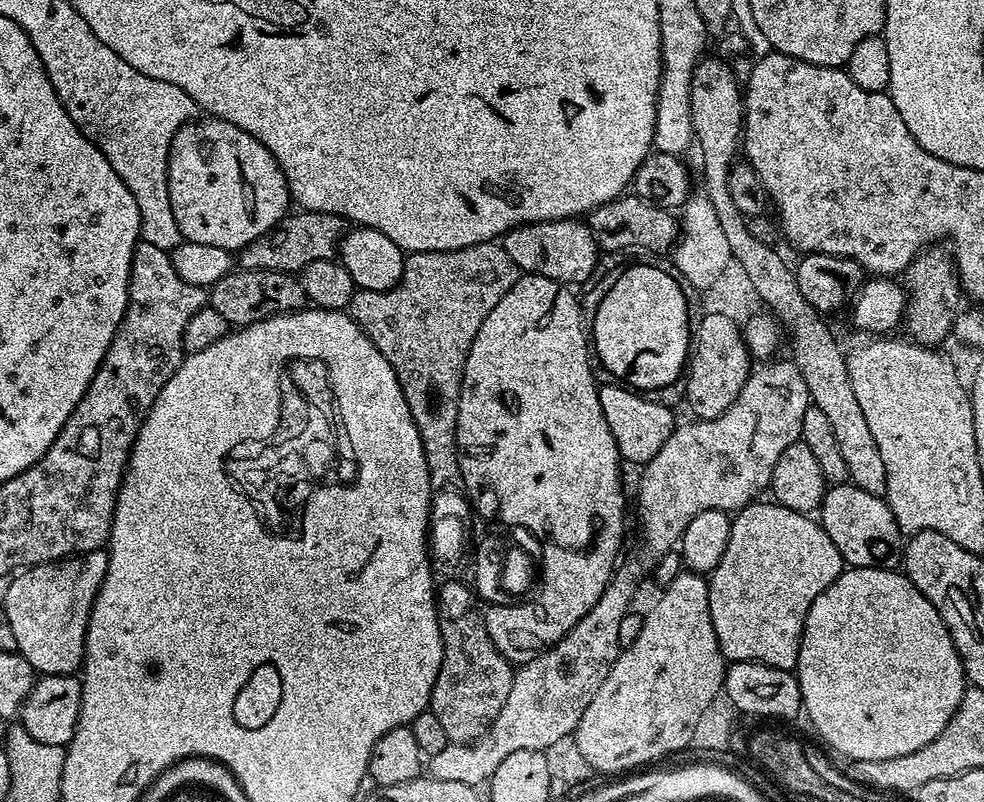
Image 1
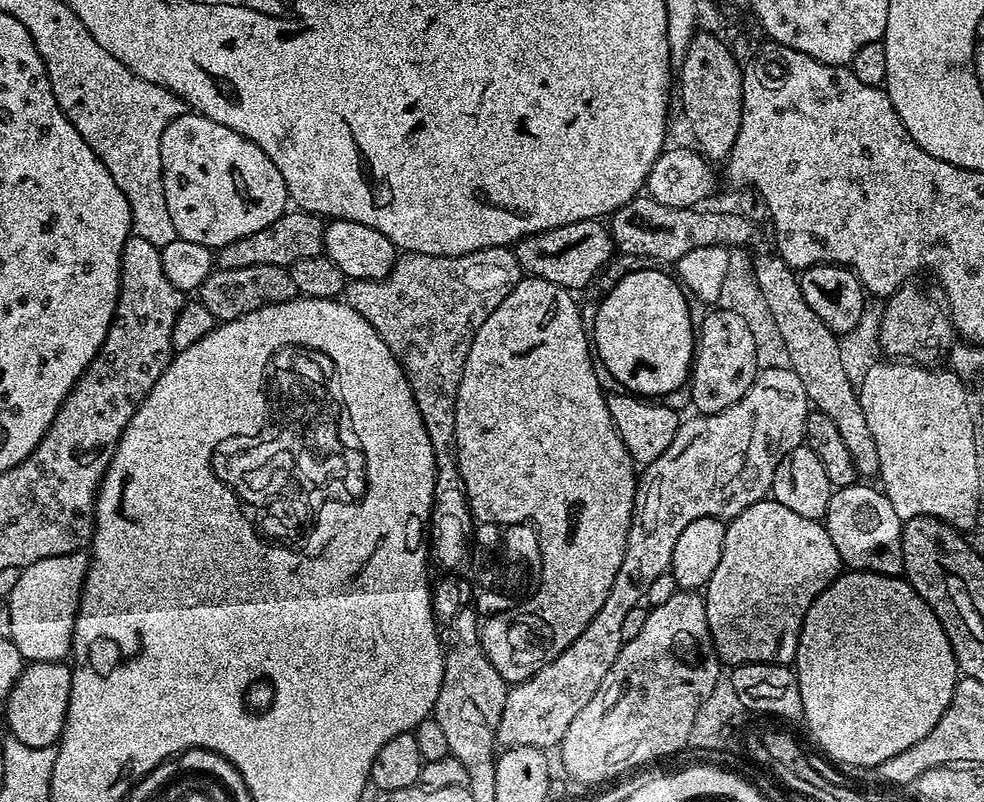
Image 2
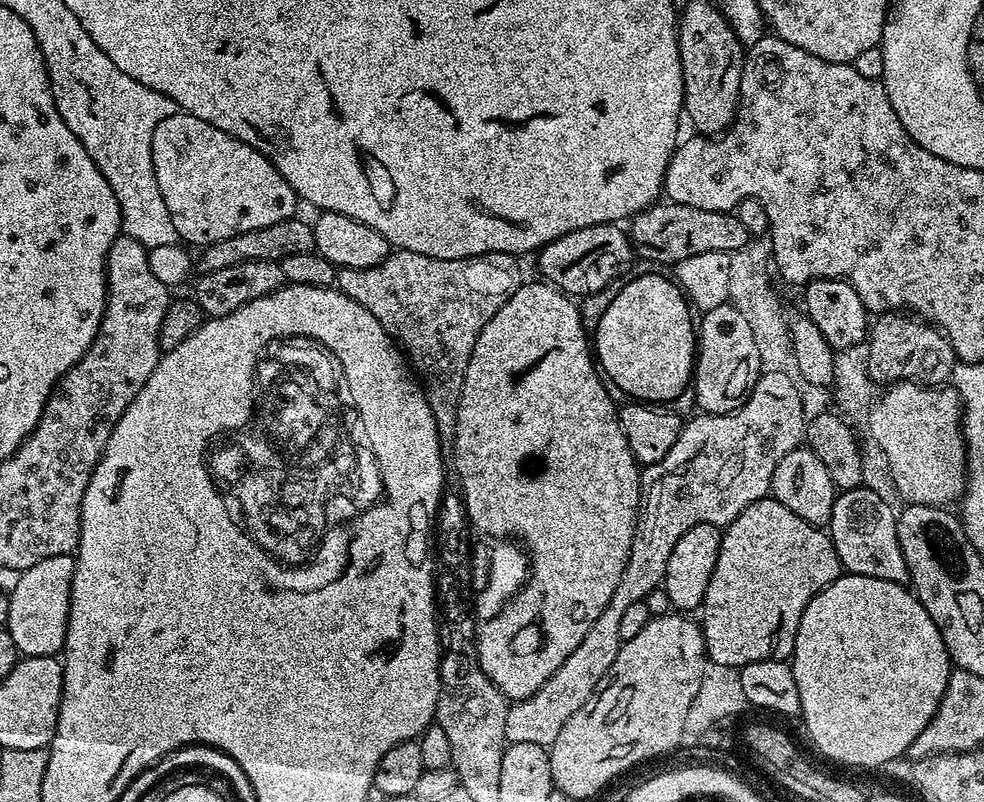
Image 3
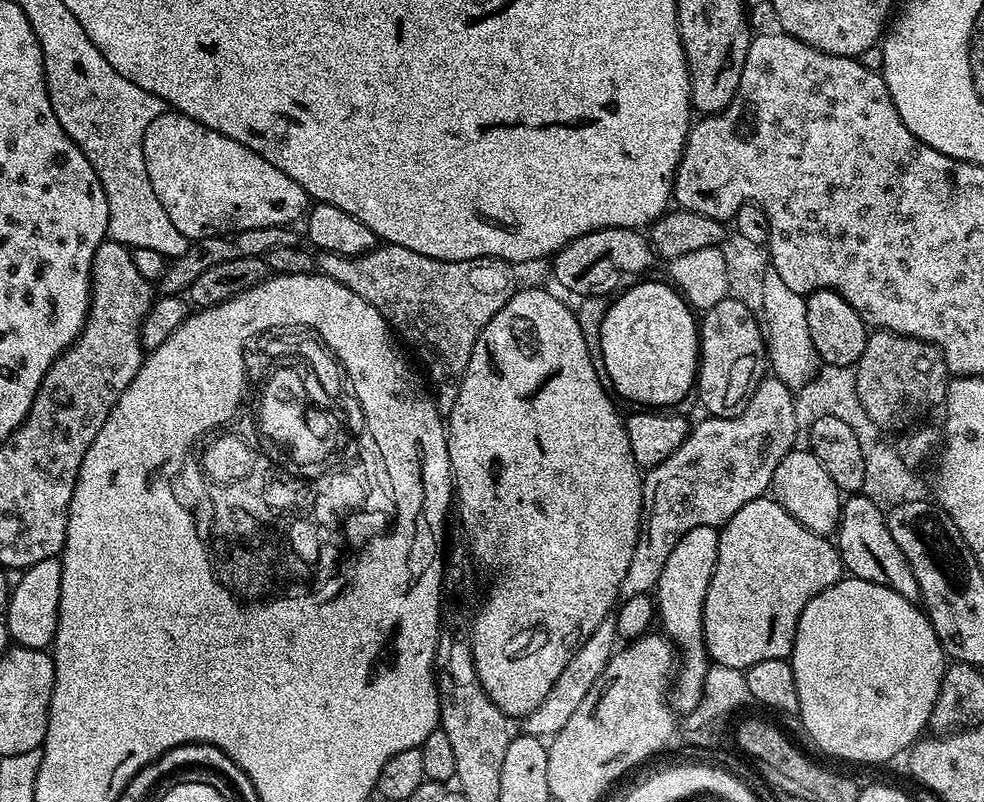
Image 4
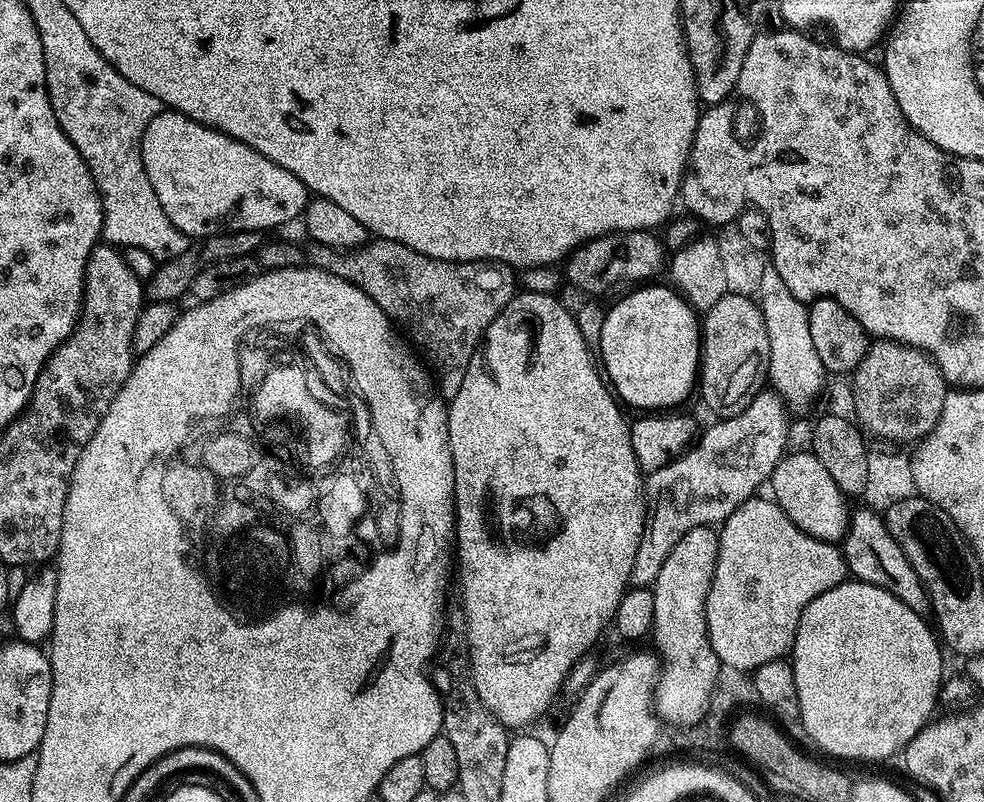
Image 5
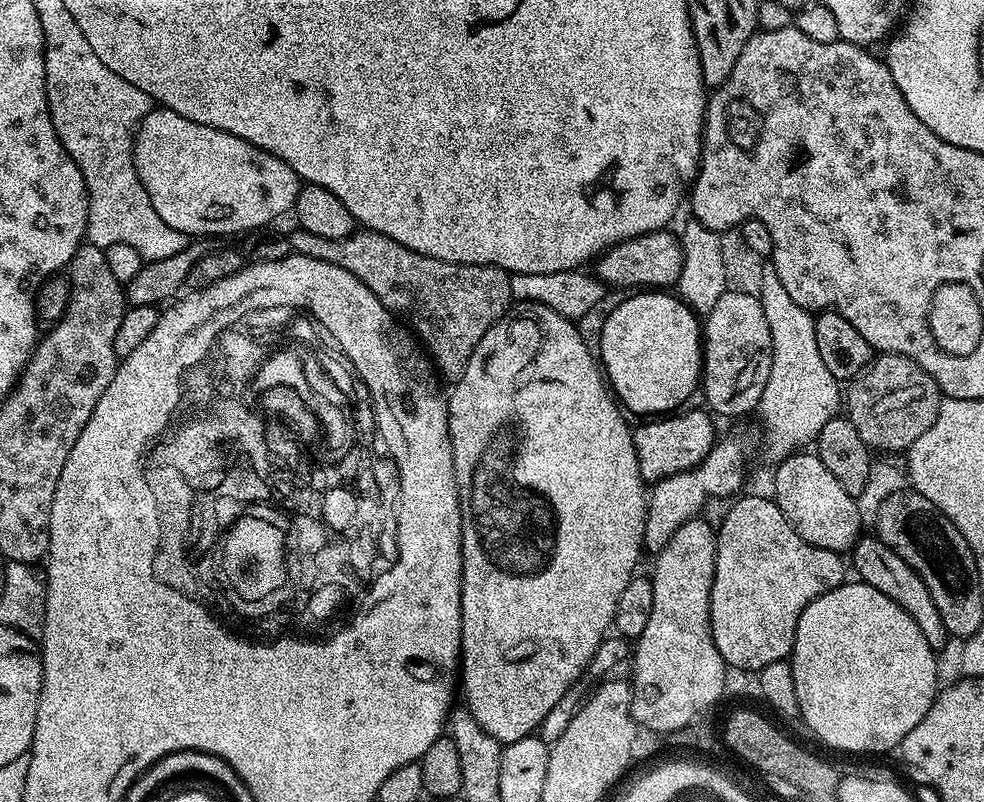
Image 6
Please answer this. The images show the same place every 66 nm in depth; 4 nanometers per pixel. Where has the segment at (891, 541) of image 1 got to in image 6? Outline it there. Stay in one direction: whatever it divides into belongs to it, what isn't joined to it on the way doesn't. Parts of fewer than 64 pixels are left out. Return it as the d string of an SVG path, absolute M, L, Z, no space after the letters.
M861 535L850 550L850 564L851 567L852 564L856 567L856 572L860 575L857 577L863 583L874 586L874 590L879 590L881 594L886 594L890 602L898 602L898 606L902 606L902 610L906 610L906 614L910 614L910 618L918 622L918 630L922 630L926 642L930 642L933 650L941 650L940 648L950 643L946 622L942 622L942 614L938 614L938 606L934 606L930 590L926 590L926 582L922 582L922 578L918 578L918 574L914 574L914 570L906 566L906 562L902 562L902 558L898 558L898 554L894 554L894 550L890 550L890 546L886 546L886 542L882 542L879 536Z

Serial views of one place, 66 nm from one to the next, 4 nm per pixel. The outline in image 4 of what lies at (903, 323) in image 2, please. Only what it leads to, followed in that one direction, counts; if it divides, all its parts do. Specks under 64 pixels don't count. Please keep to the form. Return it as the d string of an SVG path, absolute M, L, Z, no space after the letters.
M876 330L869 335L866 350L862 350L862 358L854 365L857 378L858 399L866 414L882 430L888 428L911 429L916 419L931 408L939 409L948 395L950 373L940 349L934 344L928 344L913 336L902 333Z

